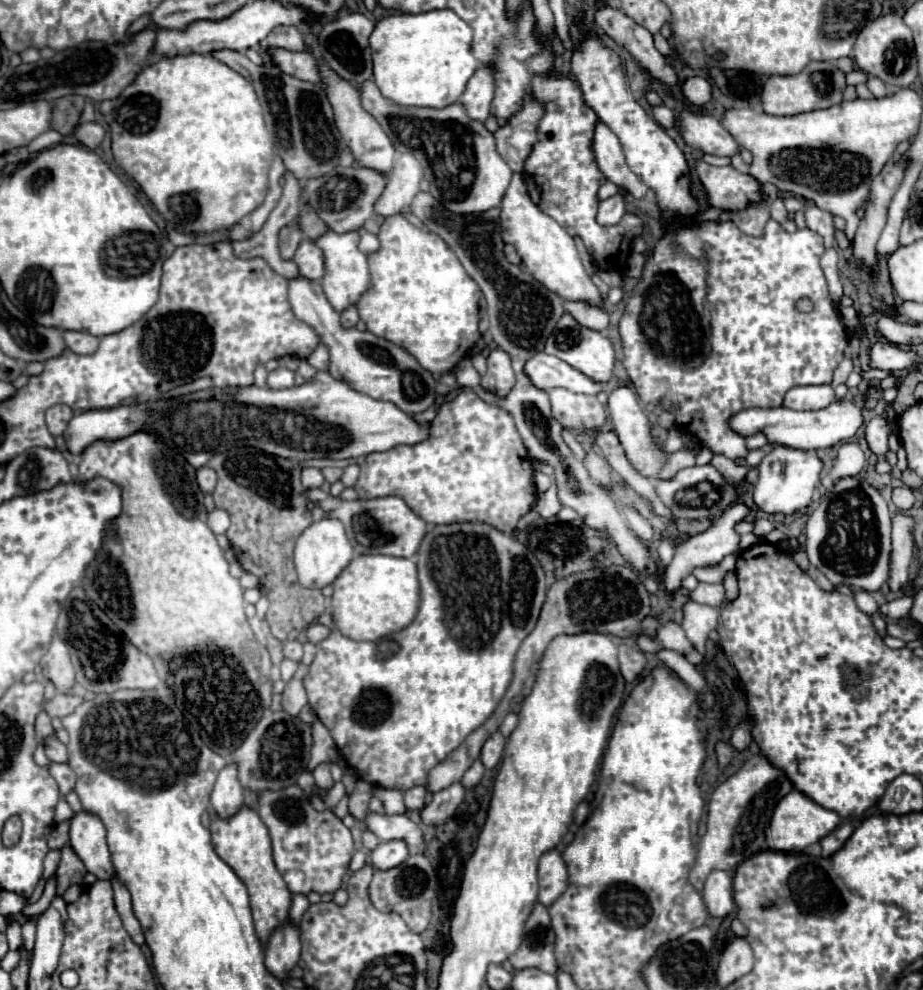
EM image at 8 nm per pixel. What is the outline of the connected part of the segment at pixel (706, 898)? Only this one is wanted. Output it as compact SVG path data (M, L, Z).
M713 870L703 888L703 902L711 916L725 918L733 908L733 874L725 870Z

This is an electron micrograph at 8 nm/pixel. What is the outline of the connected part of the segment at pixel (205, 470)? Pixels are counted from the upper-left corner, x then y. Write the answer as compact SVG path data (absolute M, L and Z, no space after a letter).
M203 466L197 470L197 482L199 482L199 488L203 490L203 494L207 492L213 492L215 490L215 484L217 484L217 474L213 468L209 466Z

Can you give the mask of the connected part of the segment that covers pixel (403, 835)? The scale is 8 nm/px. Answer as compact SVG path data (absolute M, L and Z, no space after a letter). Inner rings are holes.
M369 812L365 816L365 826L377 834L381 840L405 840L409 846L421 846L423 844L423 834L415 822L411 822L405 814L377 814Z

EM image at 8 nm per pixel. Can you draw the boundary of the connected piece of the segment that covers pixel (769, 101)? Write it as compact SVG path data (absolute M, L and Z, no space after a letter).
M809 62L805 70L795 76L769 76L767 78L761 92L763 112L771 116L795 116L801 112L829 108L841 102L843 90L845 90L845 74L835 66L835 62Z

